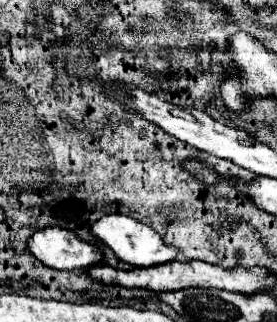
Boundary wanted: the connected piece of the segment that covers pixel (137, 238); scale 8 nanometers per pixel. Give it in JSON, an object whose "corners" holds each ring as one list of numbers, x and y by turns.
{"corners":[[119,213,105,215,97,223,93,223,91,231,97,239,101,239,105,245,109,245,119,259,123,259,135,267,153,267,155,263,169,263,171,259,177,259,181,253,179,249,165,245,161,235,157,231,153,231,149,225,135,221,129,215,119,215]]}

